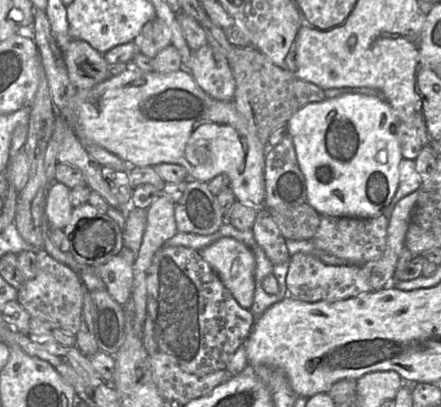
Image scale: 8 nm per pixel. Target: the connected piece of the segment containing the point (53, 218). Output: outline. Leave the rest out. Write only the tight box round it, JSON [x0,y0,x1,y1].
[45,182,72,229]

